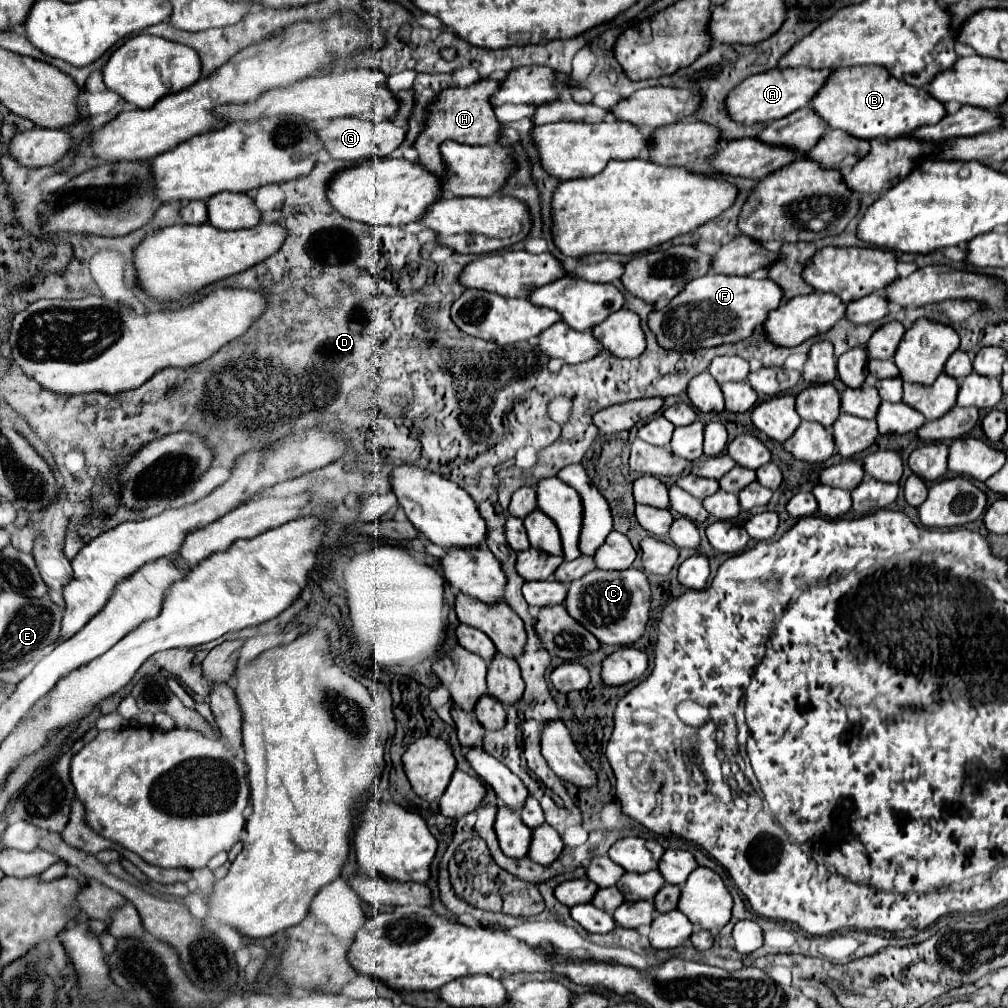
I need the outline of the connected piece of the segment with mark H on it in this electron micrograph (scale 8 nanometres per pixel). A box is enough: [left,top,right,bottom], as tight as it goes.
[415,78,501,174]

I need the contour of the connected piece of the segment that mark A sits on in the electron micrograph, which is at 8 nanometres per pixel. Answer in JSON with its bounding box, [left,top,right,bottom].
[725,68,833,124]

